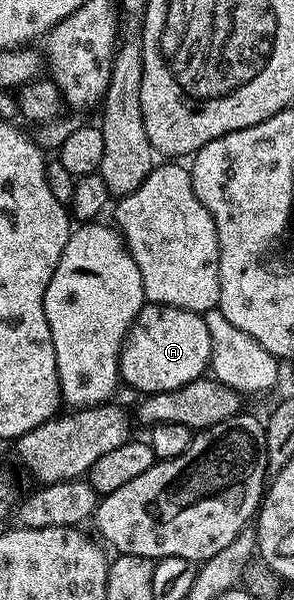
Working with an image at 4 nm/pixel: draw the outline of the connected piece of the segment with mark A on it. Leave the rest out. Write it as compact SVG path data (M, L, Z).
M146 303L133 320L133 327L129 330L127 340L128 343L121 351L121 380L129 383L137 394L166 392L179 386L187 386L187 382L195 382L206 375L213 359L211 334L207 334L204 315L182 308L172 308L166 304Z

